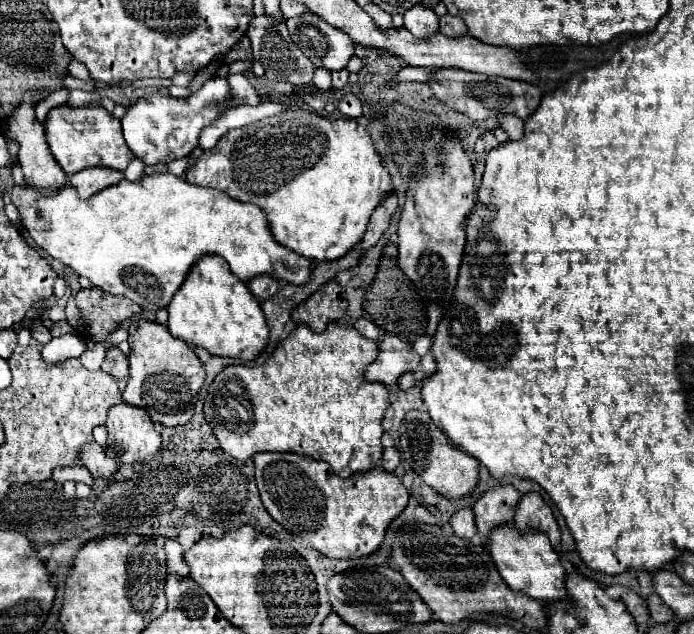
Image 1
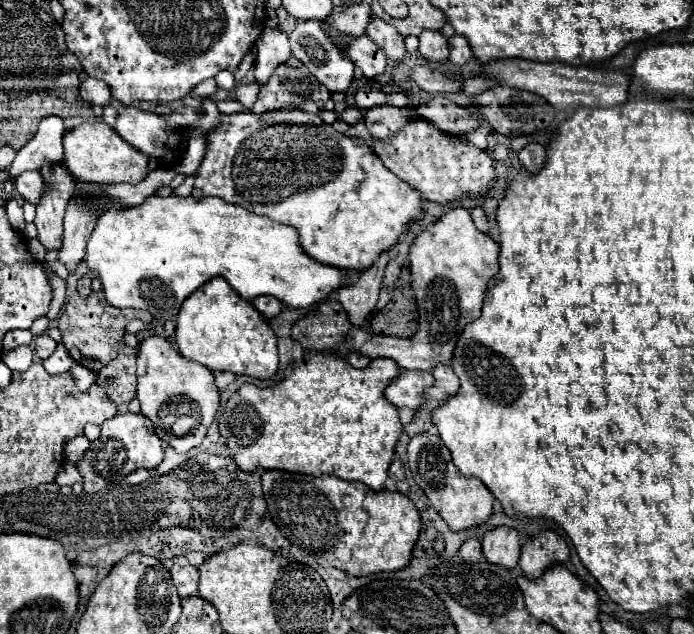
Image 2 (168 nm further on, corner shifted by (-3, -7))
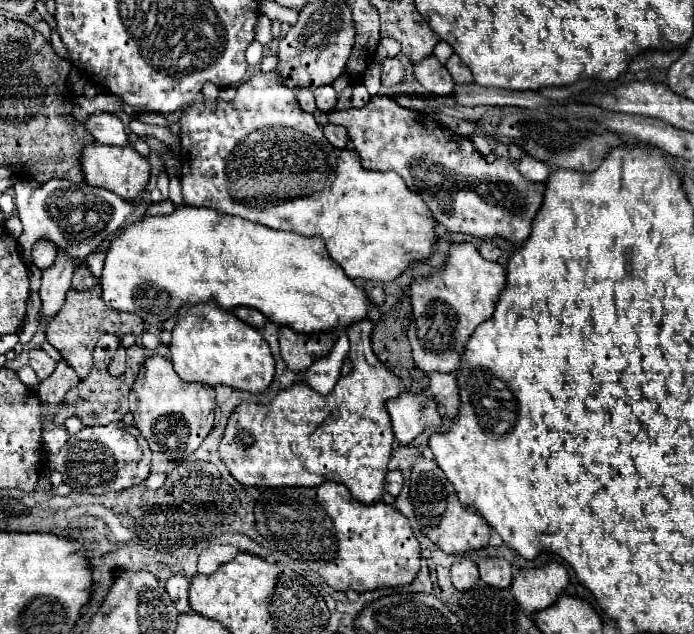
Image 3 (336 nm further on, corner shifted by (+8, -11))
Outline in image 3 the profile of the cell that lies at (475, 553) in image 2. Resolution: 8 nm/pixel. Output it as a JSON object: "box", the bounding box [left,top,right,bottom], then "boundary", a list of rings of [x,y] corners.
{"box":[451,558,479,590],"boundary":[[[459,558],[453,568],[451,568],[451,578],[453,578],[453,586],[457,590],[469,590],[477,584],[479,580],[479,570],[477,570],[477,564],[469,558]]]}

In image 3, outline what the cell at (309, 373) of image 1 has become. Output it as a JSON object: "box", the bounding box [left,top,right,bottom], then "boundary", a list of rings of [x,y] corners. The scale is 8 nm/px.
{"box":[219,319,399,504],"boundary":[[[370,319],[353,322],[345,328],[345,334],[350,341],[348,358],[352,362],[352,370],[351,374],[341,376],[337,380],[329,396],[321,396],[305,382],[295,382],[291,388],[283,390],[271,406],[241,402],[231,412],[223,438],[219,442],[219,454],[233,478],[237,478],[243,486],[271,486],[271,488],[319,486],[327,480],[333,480],[333,482],[345,484],[355,496],[355,500],[361,500],[365,504],[373,504],[381,500],[381,496],[385,494],[383,480],[387,474],[387,462],[391,458],[391,444],[393,444],[393,430],[391,430],[389,414],[385,410],[385,402],[399,394],[399,378],[393,376],[385,368],[385,364],[381,364],[379,358],[375,356],[371,347],[372,330],[373,322]]]}

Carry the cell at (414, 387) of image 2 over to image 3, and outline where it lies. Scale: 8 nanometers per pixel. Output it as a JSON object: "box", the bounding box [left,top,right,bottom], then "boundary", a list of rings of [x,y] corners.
{"box":[387,392,441,444],"boundary":[[[401,392],[397,398],[387,402],[387,410],[389,410],[393,432],[399,444],[409,444],[423,430],[441,426],[437,404],[427,394]]]}

